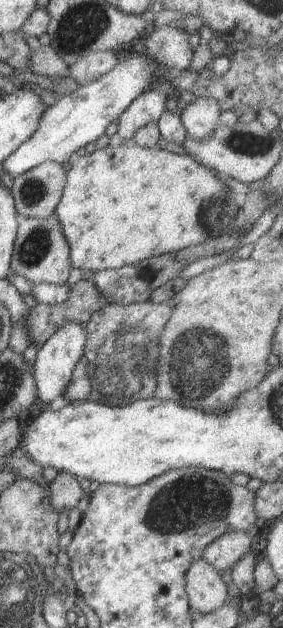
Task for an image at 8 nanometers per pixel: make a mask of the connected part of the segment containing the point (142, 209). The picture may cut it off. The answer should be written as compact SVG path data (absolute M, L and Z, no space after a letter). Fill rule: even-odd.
M124 144L119 146L107 146L103 149L97 149L92 153L85 153L83 156L75 158L67 165L67 179L66 184L54 212L59 220L64 238L70 247L71 252L71 266L72 268L78 268L78 270L94 270L94 272L103 271L106 269L122 268L126 265L134 265L144 258L150 258L151 256L170 254L170 252L179 252L190 247L198 245L204 245L209 240L219 237L224 230L228 230L230 226L235 224L237 217L240 216L242 207L236 203L234 197L232 197L232 191L226 186L224 177L221 177L216 172L213 172L210 168L197 163L188 154L178 155L167 151L166 149L160 149L158 146L148 148L141 147L136 144Z

